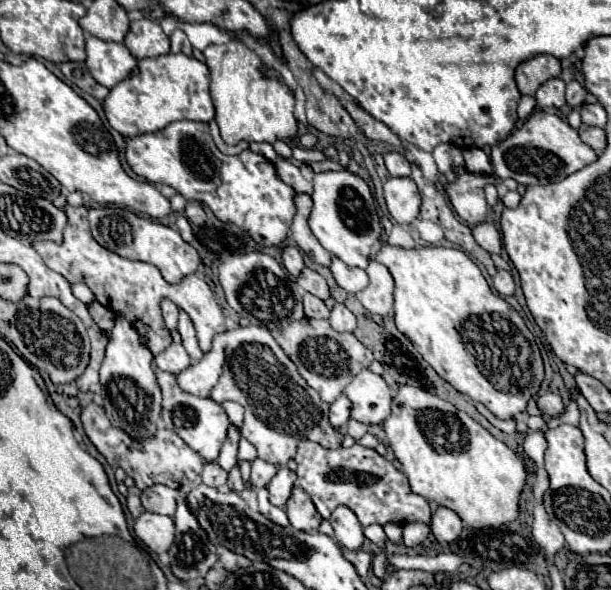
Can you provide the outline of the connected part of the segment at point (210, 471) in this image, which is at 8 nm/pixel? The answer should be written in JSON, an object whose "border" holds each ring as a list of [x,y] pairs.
{"border":[[[209,462],[203,466],[203,482],[207,486],[213,488],[225,488],[227,486],[227,472],[217,464],[217,462]]]}

